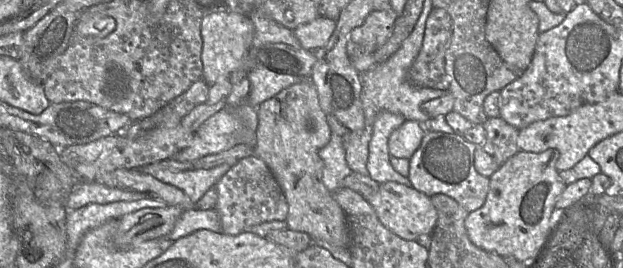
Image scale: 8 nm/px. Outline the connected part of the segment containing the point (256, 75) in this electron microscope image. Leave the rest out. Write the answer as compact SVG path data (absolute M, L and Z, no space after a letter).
M254 60L254 65L248 72L248 78L250 81L250 94L247 103L257 109L262 102L307 77L274 72Z

